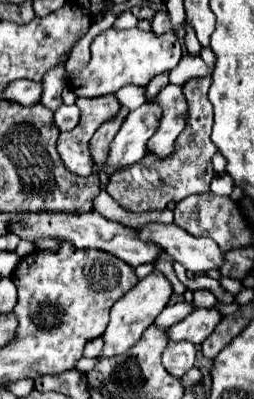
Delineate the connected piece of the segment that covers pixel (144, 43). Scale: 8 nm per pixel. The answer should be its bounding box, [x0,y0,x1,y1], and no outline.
[69,28,181,98]

